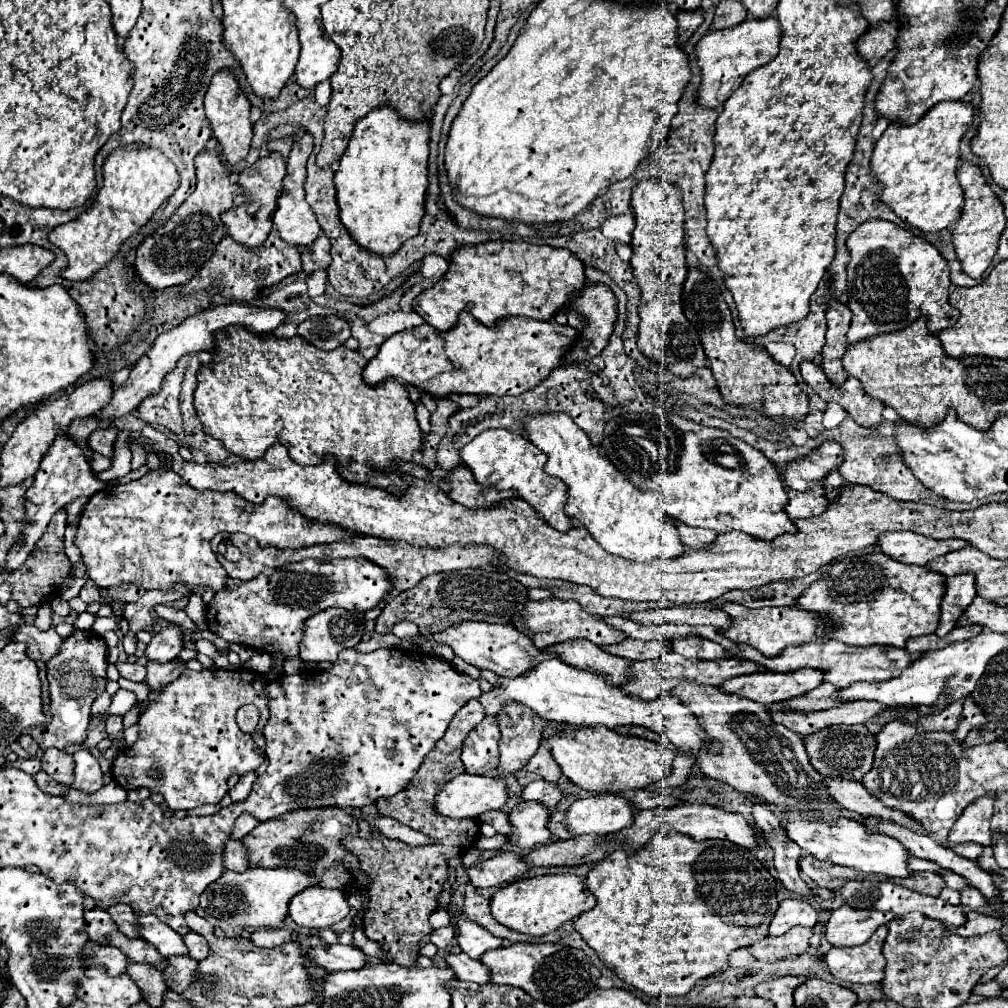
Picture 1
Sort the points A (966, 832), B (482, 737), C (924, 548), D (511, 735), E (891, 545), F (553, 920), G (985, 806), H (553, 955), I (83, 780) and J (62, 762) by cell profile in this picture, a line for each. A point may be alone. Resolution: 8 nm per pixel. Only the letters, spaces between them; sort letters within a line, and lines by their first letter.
A G
B
C E
D
F
H
I
J

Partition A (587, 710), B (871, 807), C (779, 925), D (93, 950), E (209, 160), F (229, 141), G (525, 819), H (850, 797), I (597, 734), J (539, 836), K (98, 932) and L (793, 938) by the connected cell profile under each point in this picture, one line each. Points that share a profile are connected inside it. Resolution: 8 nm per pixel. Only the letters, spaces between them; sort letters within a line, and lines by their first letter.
A
B H
C
D
E
F
G J
I
K
L

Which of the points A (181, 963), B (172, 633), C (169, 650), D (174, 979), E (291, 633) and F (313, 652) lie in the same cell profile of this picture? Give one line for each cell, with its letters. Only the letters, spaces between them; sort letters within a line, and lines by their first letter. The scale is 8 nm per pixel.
A D
B C
E
F

